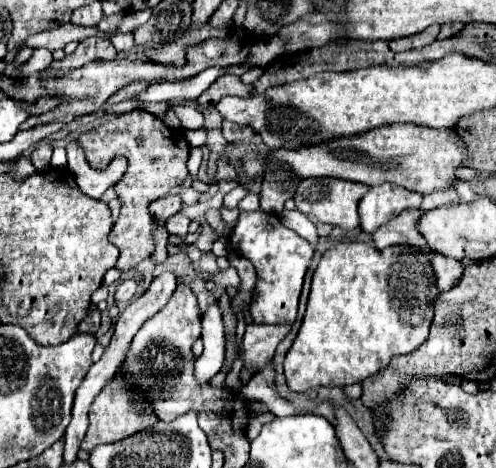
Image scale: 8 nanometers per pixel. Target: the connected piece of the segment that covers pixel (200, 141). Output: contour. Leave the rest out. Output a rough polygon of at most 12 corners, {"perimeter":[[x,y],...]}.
{"perimeter":[[204,128],[186,130],[185,138],[190,147],[206,144]]}

